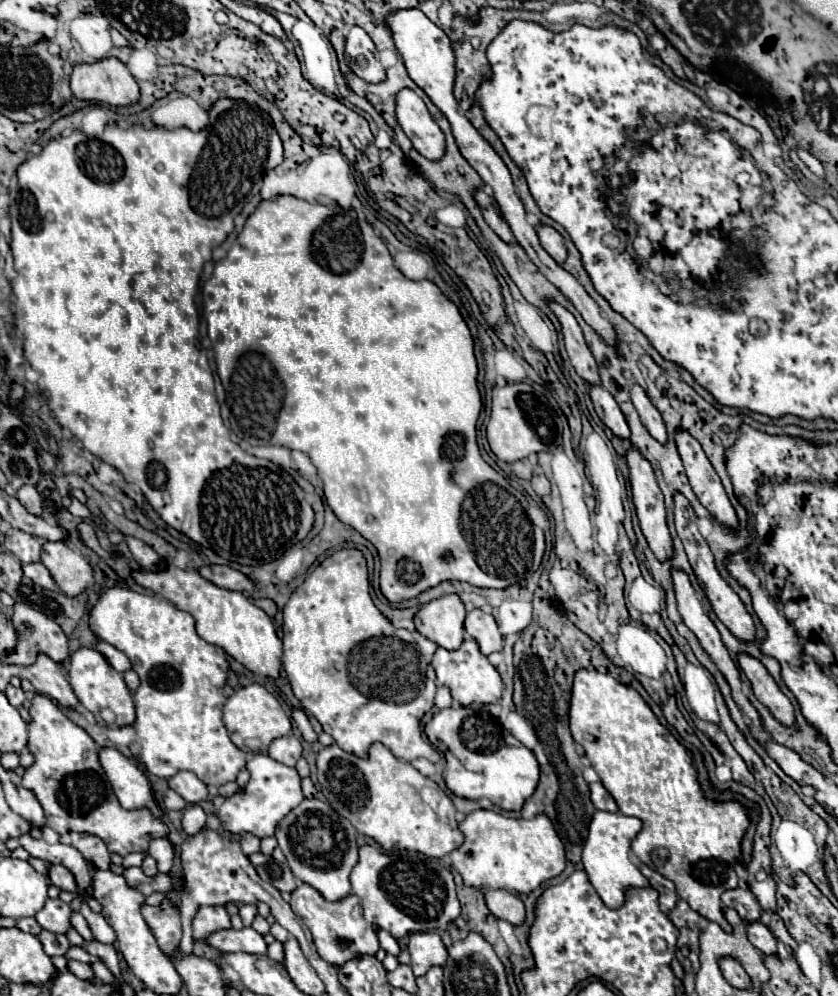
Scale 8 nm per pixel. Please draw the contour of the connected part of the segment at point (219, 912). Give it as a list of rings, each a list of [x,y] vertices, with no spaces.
[[[206,905],[200,907],[194,921],[194,939],[196,941],[204,941],[210,933],[218,931],[218,929],[228,929],[230,927],[230,915],[224,907],[214,907],[214,905]]]

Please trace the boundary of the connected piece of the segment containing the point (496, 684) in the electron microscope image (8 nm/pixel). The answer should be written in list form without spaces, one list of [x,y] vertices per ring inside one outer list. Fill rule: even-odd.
[[[468,637],[460,649],[456,651],[448,651],[444,647],[438,647],[434,657],[432,657],[432,667],[436,671],[438,683],[446,685],[452,691],[454,701],[458,701],[460,705],[472,705],[472,703],[494,703],[500,699],[504,683],[500,679],[500,673],[496,671],[496,667],[488,661],[488,657],[480,651],[478,643]]]

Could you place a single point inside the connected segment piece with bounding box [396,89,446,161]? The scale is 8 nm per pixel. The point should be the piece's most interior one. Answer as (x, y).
(427, 138)

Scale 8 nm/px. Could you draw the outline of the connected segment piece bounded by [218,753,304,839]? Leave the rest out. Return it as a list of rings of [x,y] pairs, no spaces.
[[[264,753],[250,755],[248,771],[250,771],[248,785],[224,801],[224,805],[218,809],[218,817],[222,819],[224,829],[228,829],[230,833],[248,831],[262,839],[262,837],[274,835],[278,821],[284,819],[294,807],[300,805],[300,801],[304,799],[302,787],[300,787],[302,779],[294,767],[286,767]]]

